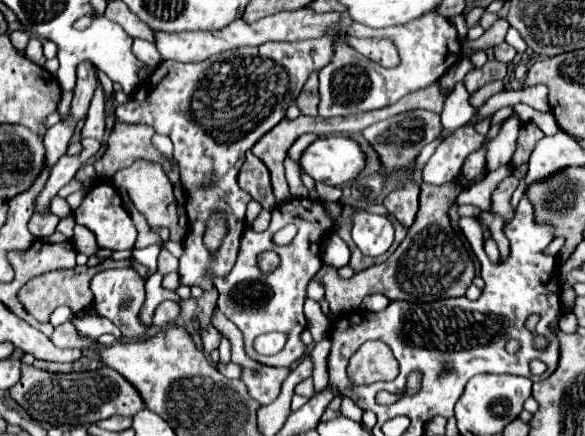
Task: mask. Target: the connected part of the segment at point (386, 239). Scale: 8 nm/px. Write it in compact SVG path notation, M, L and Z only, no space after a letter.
M359 211L359 213L355 213L355 223L353 223L351 235L353 235L353 241L357 243L357 247L363 251L363 255L379 257L393 243L393 225L387 217Z

